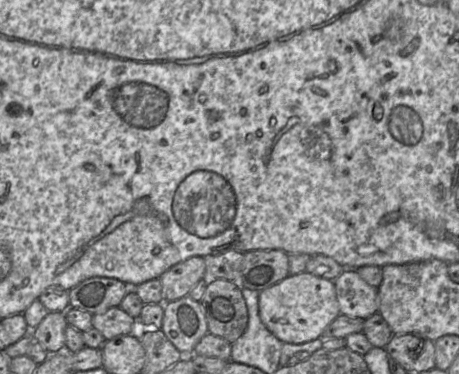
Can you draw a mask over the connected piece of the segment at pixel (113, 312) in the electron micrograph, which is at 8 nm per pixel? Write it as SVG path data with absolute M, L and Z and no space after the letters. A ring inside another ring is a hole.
M112 307L103 313L94 314L92 326L103 335L105 341L119 335L134 333L139 329L138 320L120 307Z

